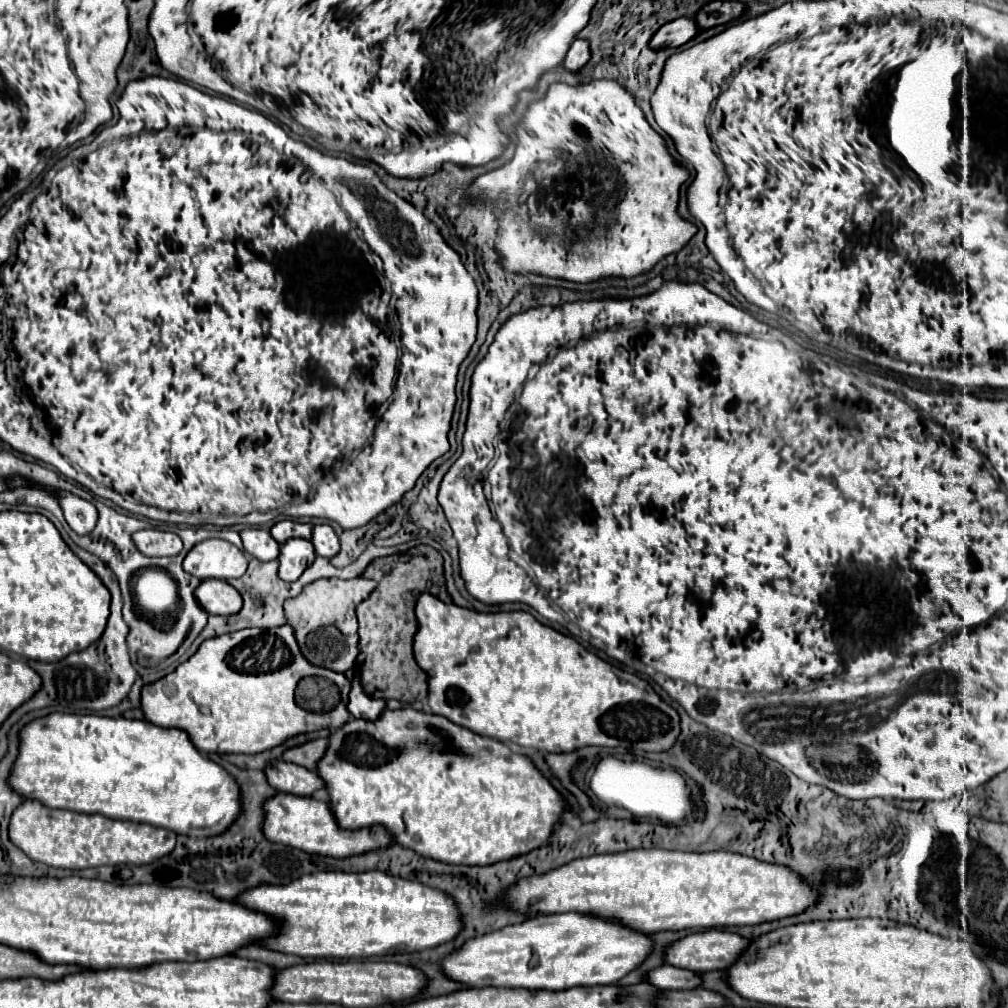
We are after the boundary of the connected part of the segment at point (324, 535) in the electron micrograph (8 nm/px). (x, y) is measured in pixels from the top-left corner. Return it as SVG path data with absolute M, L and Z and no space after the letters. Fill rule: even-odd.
M317 525L317 527L313 529L313 539L311 539L311 543L315 545L315 551L317 551L317 555L321 555L321 557L331 559L331 557L335 557L335 555L339 553L339 537L337 537L337 533L333 531L331 525Z

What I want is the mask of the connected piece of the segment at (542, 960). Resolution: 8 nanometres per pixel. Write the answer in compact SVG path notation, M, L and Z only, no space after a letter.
M561 913L539 915L469 939L461 949L445 955L439 965L447 979L467 987L565 991L577 985L613 985L633 971L649 951L651 939L645 933L631 931L619 923L603 921L593 915Z

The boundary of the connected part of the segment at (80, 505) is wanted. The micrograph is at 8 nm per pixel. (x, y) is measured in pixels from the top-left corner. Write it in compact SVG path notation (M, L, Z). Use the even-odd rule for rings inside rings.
M59 493L59 505L63 509L63 517L67 525L77 535L87 535L93 531L98 520L98 512L93 503L73 495L73 493Z

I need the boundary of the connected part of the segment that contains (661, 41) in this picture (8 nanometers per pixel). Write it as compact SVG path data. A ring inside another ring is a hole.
M691 17L675 19L663 25L651 39L651 49L665 49L665 47L681 47L691 41L699 33L699 25Z

